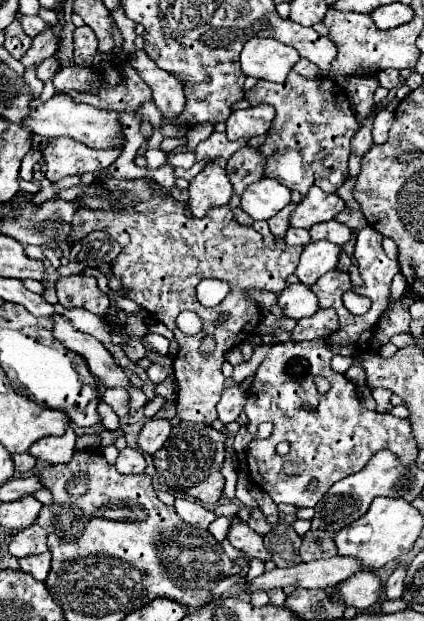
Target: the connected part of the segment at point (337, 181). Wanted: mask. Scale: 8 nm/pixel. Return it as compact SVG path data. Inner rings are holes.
M290 72L280 84L258 80L258 84L246 92L246 100L250 106L266 102L276 108L274 124L260 147L266 156L264 178L274 178L286 188L298 190L302 196L308 194L312 184L324 192L336 192L344 184L348 178L350 140L360 126L354 120L354 112L342 86L324 76L306 80L296 72Z

